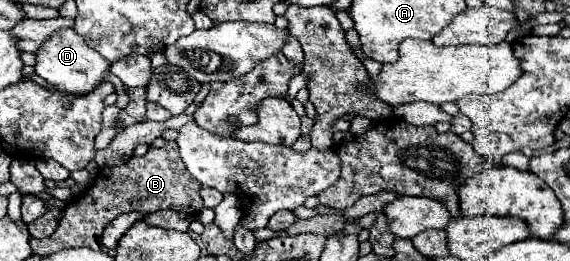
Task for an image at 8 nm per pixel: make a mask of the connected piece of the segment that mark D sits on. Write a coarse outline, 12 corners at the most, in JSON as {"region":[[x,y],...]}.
{"region":[[74,30],[46,40],[36,74],[60,92],[88,94],[110,62]]}

